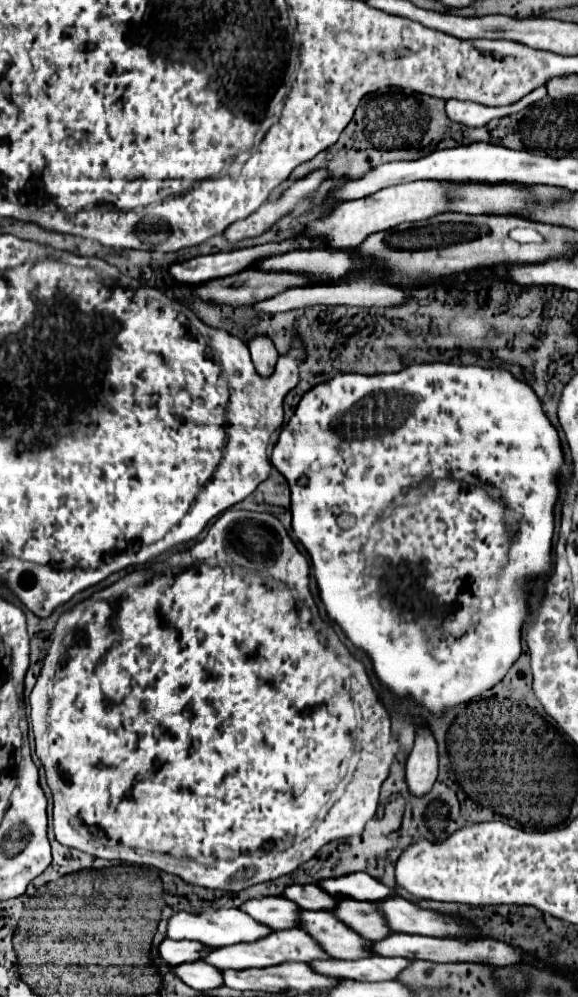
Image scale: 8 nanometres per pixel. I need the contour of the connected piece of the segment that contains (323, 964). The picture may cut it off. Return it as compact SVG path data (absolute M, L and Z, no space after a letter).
M374 957L374 959L358 959L358 961L318 961L312 963L314 971L322 971L330 977L340 979L354 979L354 981L392 981L396 979L406 967L410 967L408 959L388 959L388 957Z

